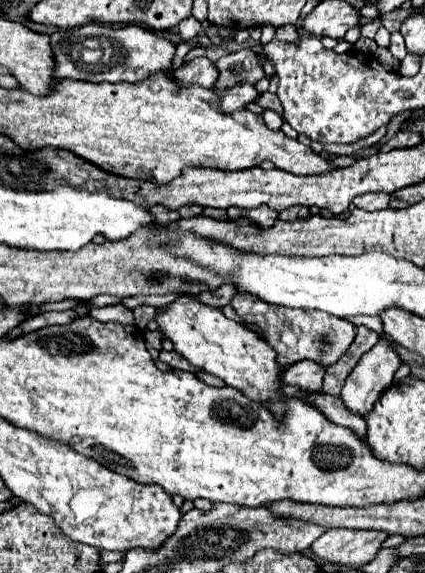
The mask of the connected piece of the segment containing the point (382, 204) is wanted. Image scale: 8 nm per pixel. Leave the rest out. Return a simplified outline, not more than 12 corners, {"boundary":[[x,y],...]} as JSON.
{"boundary":[[367,193],[353,199],[365,211],[387,209],[387,193]]}

